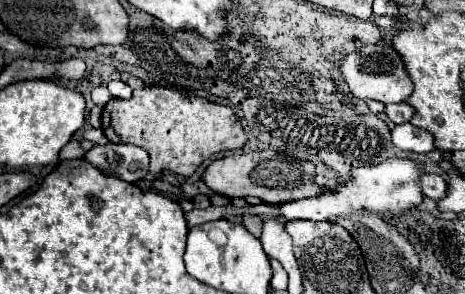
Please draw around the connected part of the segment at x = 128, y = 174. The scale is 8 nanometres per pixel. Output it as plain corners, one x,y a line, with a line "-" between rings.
128,143
94,145
84,155
104,175
136,183
148,175
148,153
142,147

